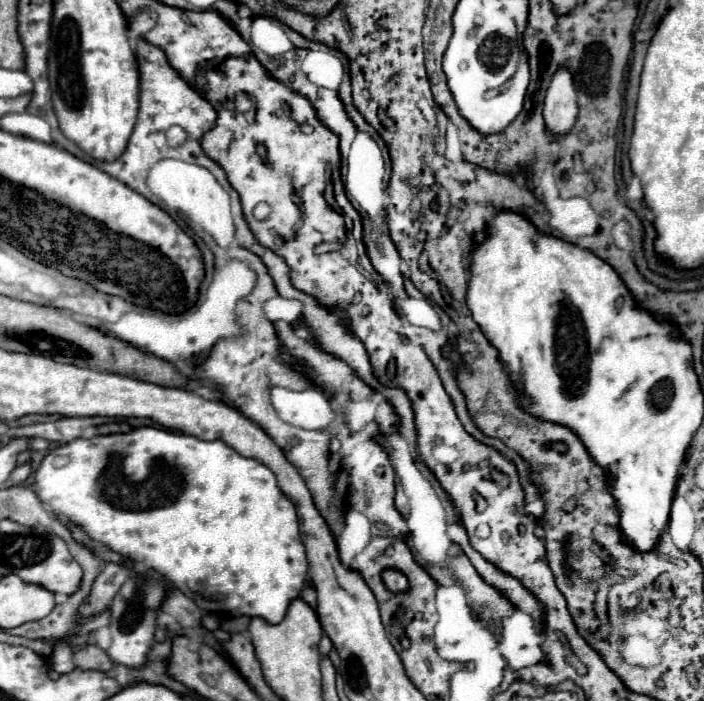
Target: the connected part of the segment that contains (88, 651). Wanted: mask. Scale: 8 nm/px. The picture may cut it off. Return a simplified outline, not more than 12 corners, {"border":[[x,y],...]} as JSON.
{"border":[[87,644],[73,654],[79,670],[111,670],[107,652]]}

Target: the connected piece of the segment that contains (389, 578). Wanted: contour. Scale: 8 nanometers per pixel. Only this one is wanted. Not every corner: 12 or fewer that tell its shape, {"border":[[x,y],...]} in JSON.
{"border":[[387,572],[383,576],[391,592],[403,592],[407,580],[399,572]]}

